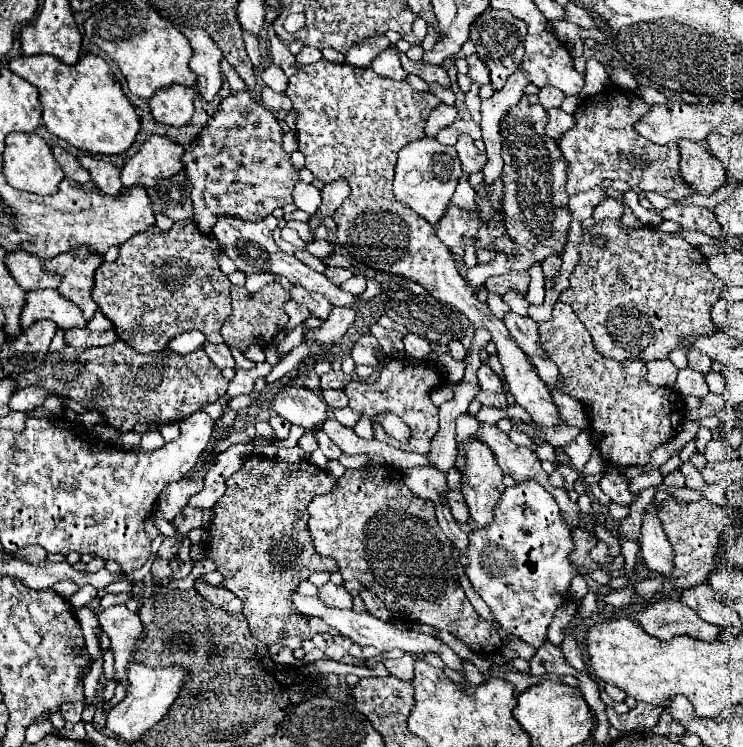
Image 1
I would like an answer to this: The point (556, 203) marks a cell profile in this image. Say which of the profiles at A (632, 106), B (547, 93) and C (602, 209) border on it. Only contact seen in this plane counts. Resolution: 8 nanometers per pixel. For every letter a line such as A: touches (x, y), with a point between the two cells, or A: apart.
A: touches (566, 178)
B: touches (540, 103)
C: apart

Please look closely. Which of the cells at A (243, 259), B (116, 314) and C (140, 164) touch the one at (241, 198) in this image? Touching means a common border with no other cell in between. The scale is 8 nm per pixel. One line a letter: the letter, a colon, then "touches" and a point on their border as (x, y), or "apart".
A: touches (238, 219)
B: touches (198, 230)
C: touches (180, 158)

